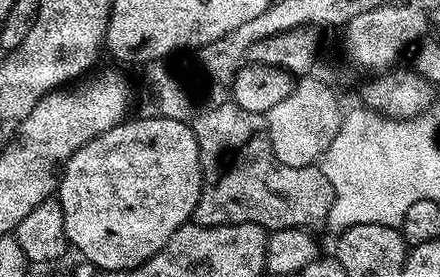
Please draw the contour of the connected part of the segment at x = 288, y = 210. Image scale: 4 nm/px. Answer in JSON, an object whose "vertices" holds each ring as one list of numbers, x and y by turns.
{"vertices":[[227,103,195,112,194,138,202,164,202,194,193,220,200,225,252,223,264,230,314,227,327,220,334,202,332,183,317,164,288,167,276,159,261,113]]}

